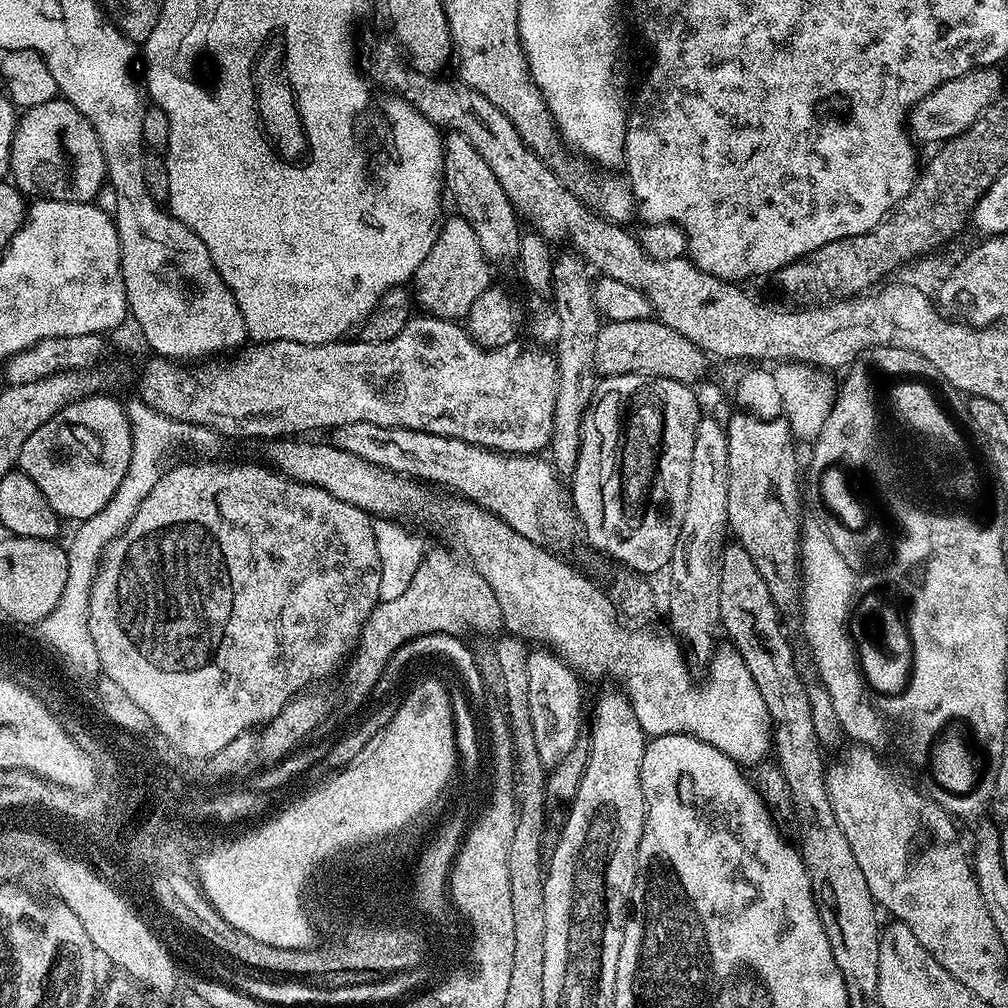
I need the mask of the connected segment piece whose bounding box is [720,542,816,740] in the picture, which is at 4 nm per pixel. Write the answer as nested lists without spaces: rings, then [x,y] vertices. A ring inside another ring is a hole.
[[[736,542],[725,547],[721,558],[720,610],[721,627],[726,630],[731,645],[746,662],[747,670],[761,691],[772,718],[775,737],[813,739],[816,718],[809,704],[807,683],[796,668],[792,646],[782,632],[779,611],[754,560]]]

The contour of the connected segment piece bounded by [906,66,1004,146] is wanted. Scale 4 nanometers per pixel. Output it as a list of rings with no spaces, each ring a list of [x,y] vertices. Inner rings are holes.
[[[996,66],[970,70],[950,82],[942,82],[942,86],[926,94],[926,98],[915,104],[908,114],[906,123],[910,129],[911,139],[921,145],[924,143],[936,146],[943,141],[953,140],[955,136],[961,136],[991,104],[1000,99],[1000,87],[1004,84],[1000,71],[1001,69]]]

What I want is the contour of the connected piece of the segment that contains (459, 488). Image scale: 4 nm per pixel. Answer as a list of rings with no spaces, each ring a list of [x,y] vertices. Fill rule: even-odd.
[[[350,422],[341,428],[331,429],[330,440],[337,448],[346,450],[346,454],[358,454],[358,458],[366,462],[374,462],[374,466],[382,466],[391,472],[401,473],[417,482],[427,482],[429,485],[441,484],[444,487],[441,489],[451,490],[463,499],[470,500],[480,508],[494,513],[514,530],[518,530],[522,538],[529,538],[535,544],[547,548],[559,548],[558,546],[575,538],[576,530],[578,534],[578,515],[576,509],[572,507],[569,489],[543,455],[496,452],[493,448],[483,448],[477,444],[462,442],[458,438],[398,426],[374,426],[374,422]]]

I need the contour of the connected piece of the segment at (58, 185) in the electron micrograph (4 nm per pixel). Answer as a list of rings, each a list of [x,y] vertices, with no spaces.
[[[63,98],[23,109],[12,139],[8,167],[11,183],[21,193],[32,198],[73,200],[79,204],[97,199],[108,174],[94,126]]]

